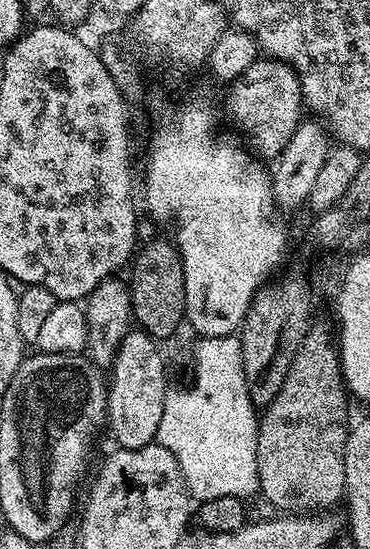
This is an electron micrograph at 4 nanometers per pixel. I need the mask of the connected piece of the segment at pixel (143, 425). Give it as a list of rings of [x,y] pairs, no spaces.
[[[131,330],[123,339],[111,365],[111,375],[108,377],[109,401],[107,402],[107,432],[113,435],[117,448],[139,450],[143,446],[154,443],[159,430],[159,418],[163,418],[165,405],[165,360],[161,357],[158,341],[140,330]]]

